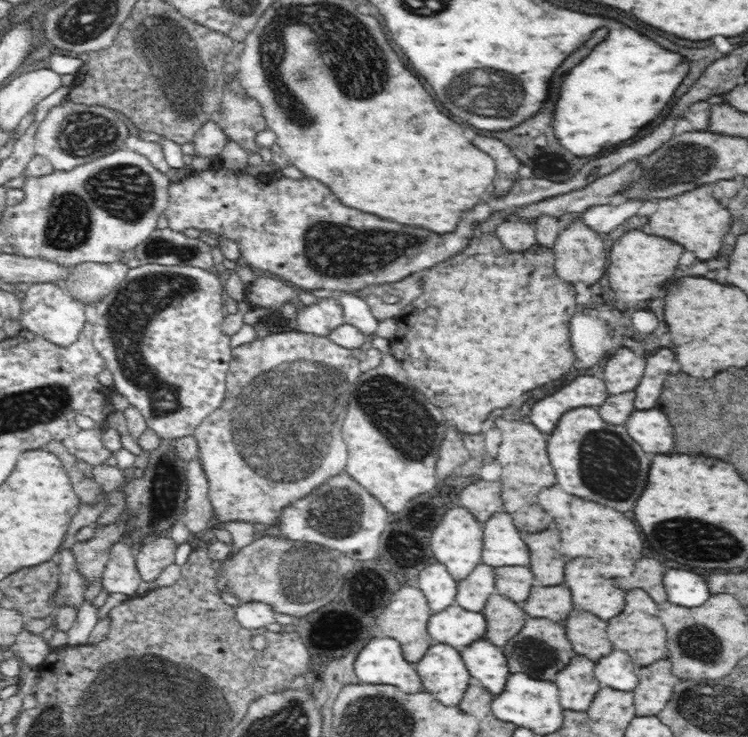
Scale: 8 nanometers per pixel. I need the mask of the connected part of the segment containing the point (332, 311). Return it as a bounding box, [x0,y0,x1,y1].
[297,298,344,337]

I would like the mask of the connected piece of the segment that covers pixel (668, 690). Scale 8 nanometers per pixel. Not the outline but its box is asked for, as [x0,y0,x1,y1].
[634,659,679,716]

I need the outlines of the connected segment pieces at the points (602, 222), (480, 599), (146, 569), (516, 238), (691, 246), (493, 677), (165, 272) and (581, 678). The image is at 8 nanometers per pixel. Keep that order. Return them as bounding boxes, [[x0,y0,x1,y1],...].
[[580,201,642,235],[455,563,496,612],[134,537,177,582],[494,211,537,252],[648,185,732,260],[461,638,510,694],[84,264,233,441],[554,655,601,712]]

